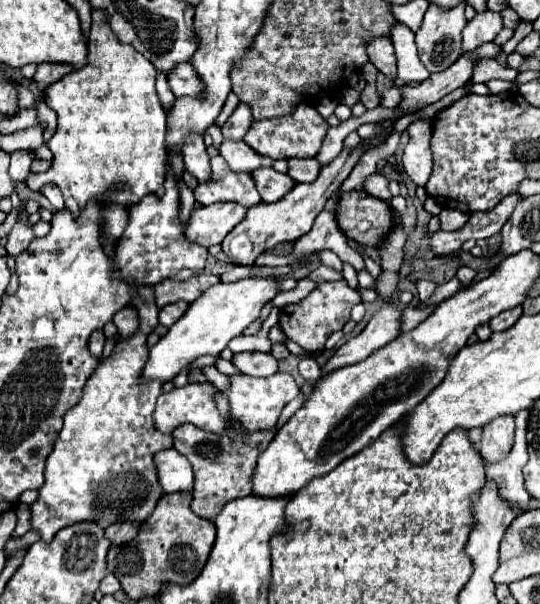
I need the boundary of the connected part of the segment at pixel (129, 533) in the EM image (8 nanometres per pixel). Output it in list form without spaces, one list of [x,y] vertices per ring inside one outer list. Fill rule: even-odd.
[[[121,521],[121,523],[115,523],[111,525],[107,531],[105,531],[105,537],[111,541],[111,545],[127,545],[131,543],[135,537],[137,537],[137,527],[133,523],[127,523],[127,521]]]

